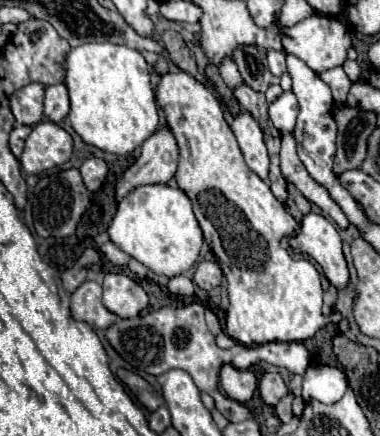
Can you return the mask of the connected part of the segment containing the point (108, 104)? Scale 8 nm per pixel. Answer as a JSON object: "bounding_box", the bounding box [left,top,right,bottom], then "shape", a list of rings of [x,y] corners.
{"bounding_box":[64,44,160,154],"shape":[[[82,44],[64,58],[64,84],[70,94],[70,124],[84,142],[112,152],[130,154],[160,124],[150,84],[150,66],[138,50],[120,44]]]}

